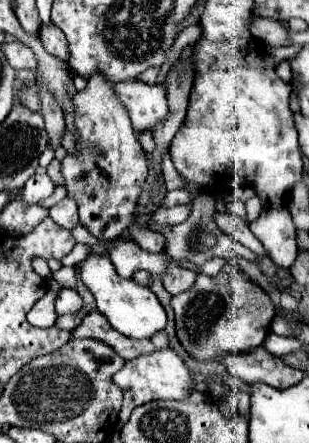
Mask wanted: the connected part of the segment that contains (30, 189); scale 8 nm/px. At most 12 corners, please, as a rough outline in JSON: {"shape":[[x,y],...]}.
{"shape":[[33,175],[21,189],[25,205],[49,197],[49,175]]}

